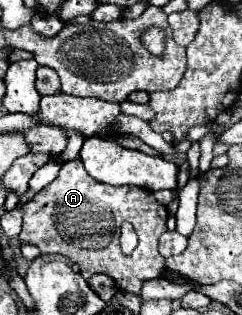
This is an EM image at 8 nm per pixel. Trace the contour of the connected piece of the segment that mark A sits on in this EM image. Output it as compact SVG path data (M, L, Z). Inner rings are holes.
M77 157L73 161L65 161L59 171L59 177L51 185L47 185L43 191L39 191L35 195L35 199L23 207L23 231L21 231L19 239L21 239L21 243L37 245L41 249L41 253L59 253L59 255L69 257L71 261L75 261L79 265L81 275L85 279L89 279L93 273L105 273L115 281L119 291L141 295L141 287L145 281L159 279L165 273L165 257L159 253L157 241L159 241L161 233L167 231L167 215L169 215L167 207L161 205L153 197L151 191L139 189L137 185L113 187L113 185L99 183L97 179L89 177L81 159ZM123 221L131 221L131 225L135 227L135 233L139 237L139 245L135 247L135 251L131 255L123 255L121 247L119 247L119 235L121 235Z

